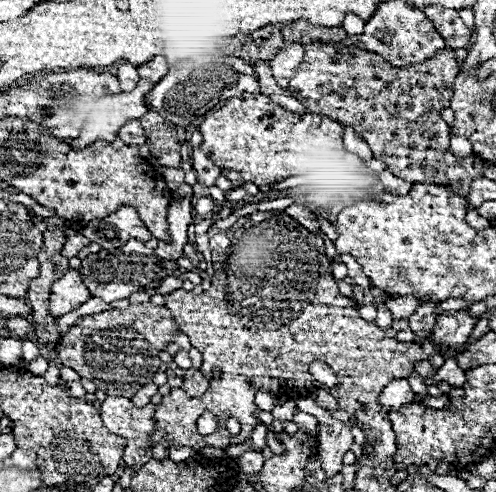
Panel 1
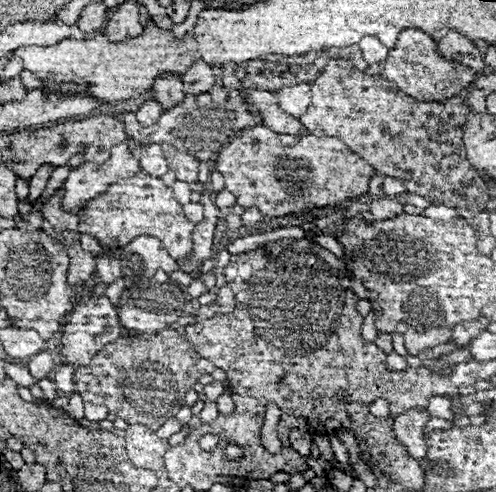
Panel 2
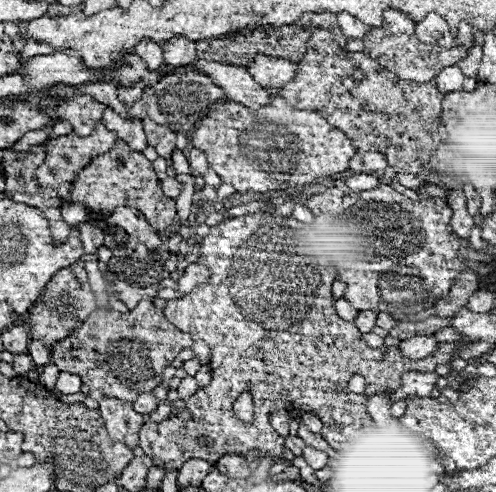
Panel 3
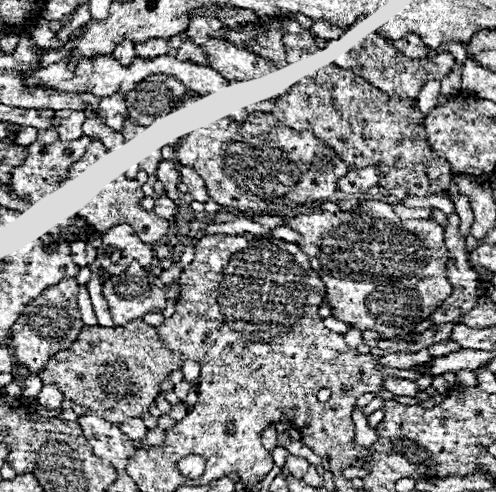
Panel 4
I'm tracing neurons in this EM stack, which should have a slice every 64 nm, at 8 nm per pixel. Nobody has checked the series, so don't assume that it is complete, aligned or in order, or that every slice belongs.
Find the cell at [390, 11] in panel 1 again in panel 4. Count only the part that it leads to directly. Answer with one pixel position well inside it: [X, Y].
[367, 55]

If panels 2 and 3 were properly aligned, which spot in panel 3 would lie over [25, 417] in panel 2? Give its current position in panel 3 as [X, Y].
[1, 386]

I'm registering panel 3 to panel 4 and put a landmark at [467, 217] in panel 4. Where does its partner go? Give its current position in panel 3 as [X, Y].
[474, 200]

